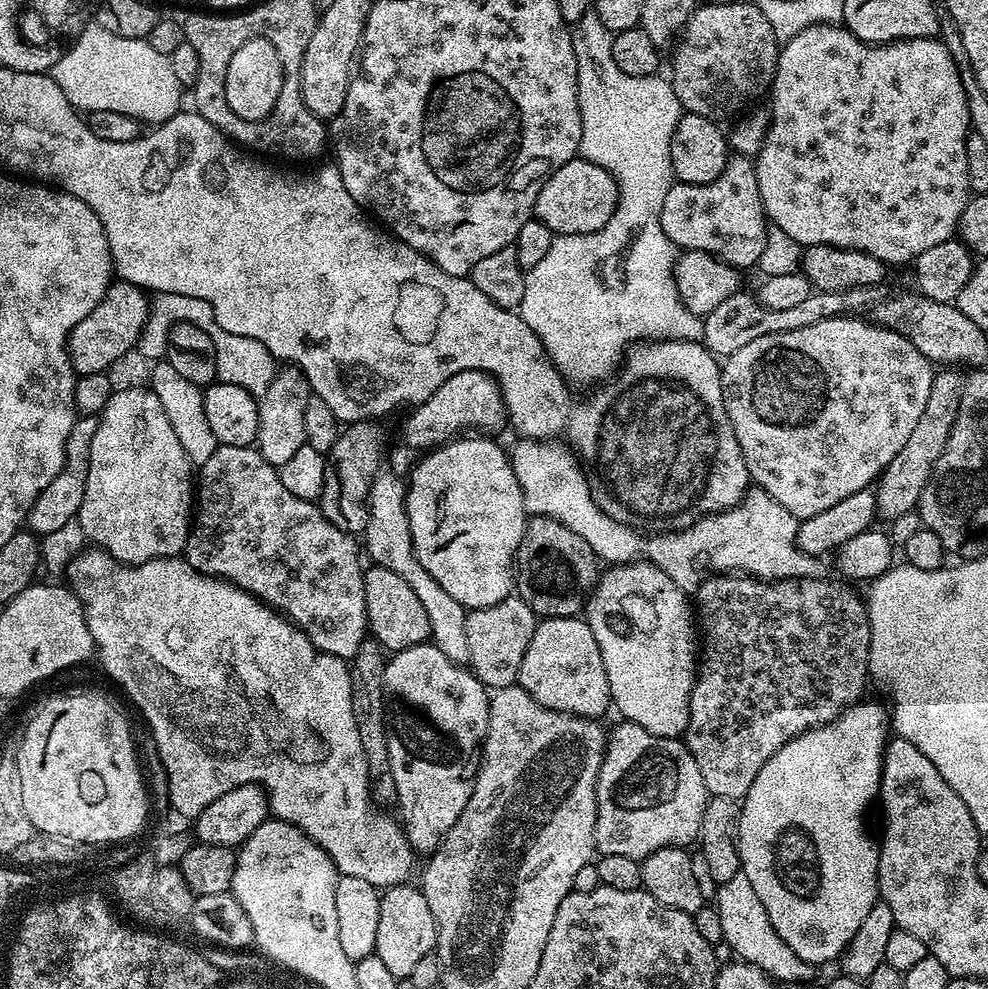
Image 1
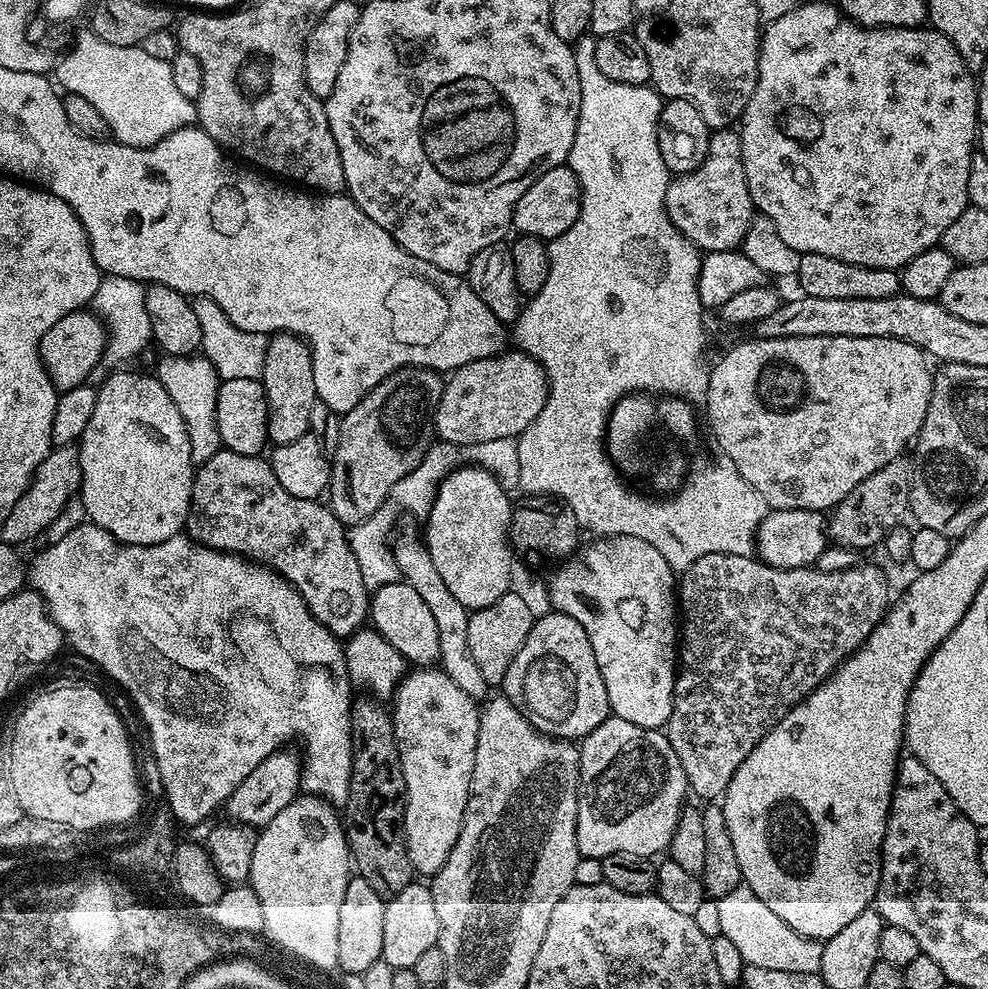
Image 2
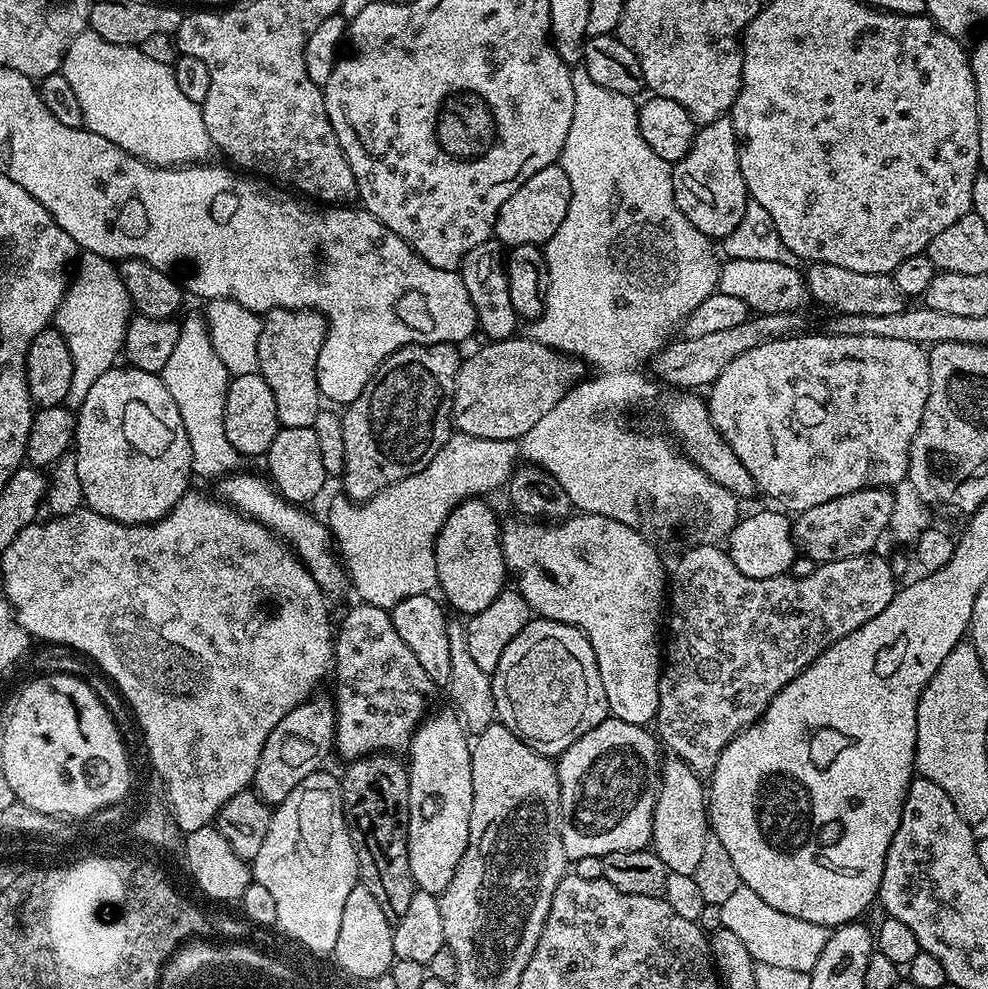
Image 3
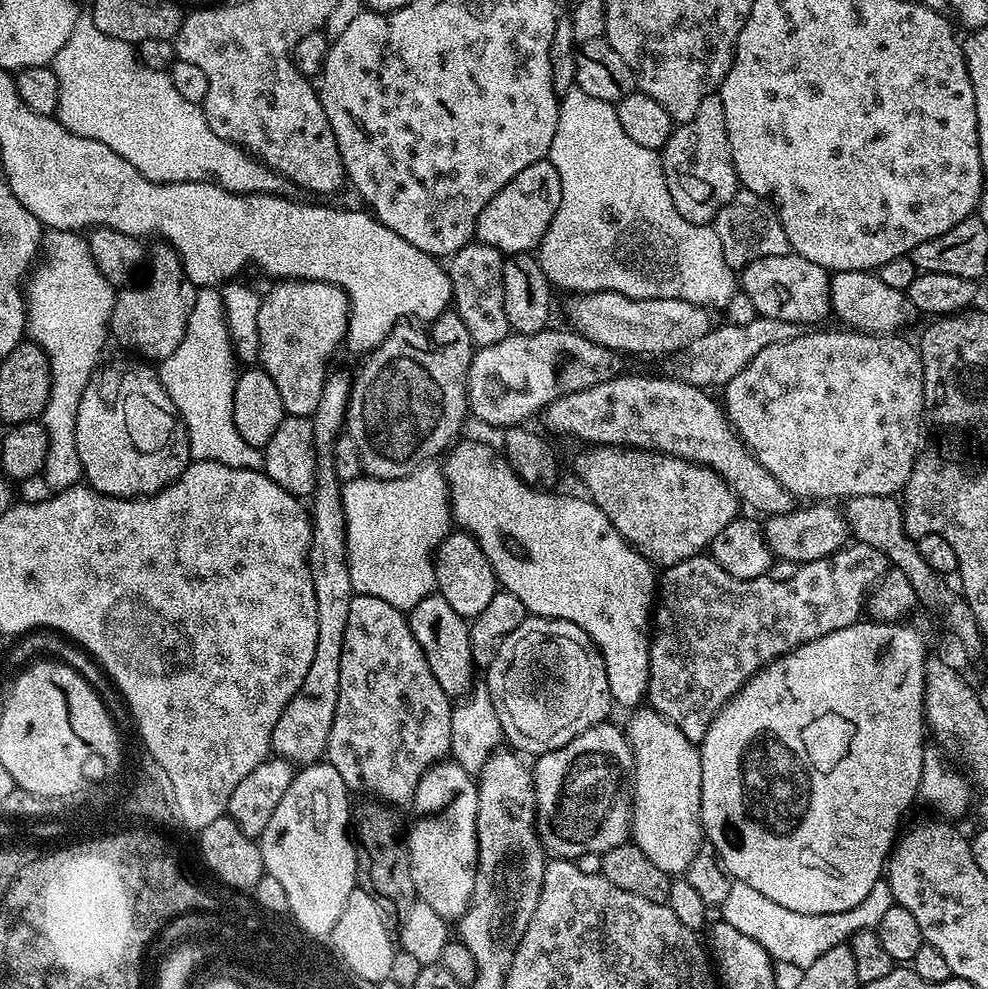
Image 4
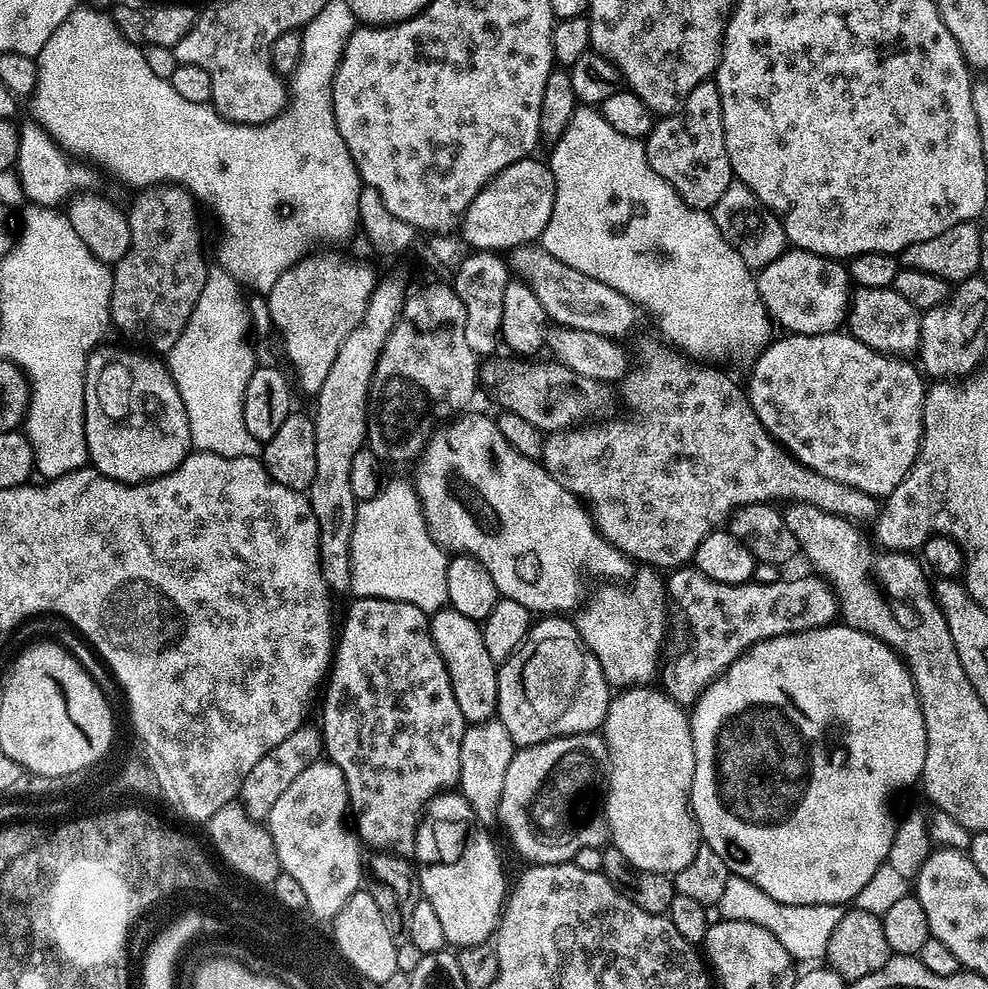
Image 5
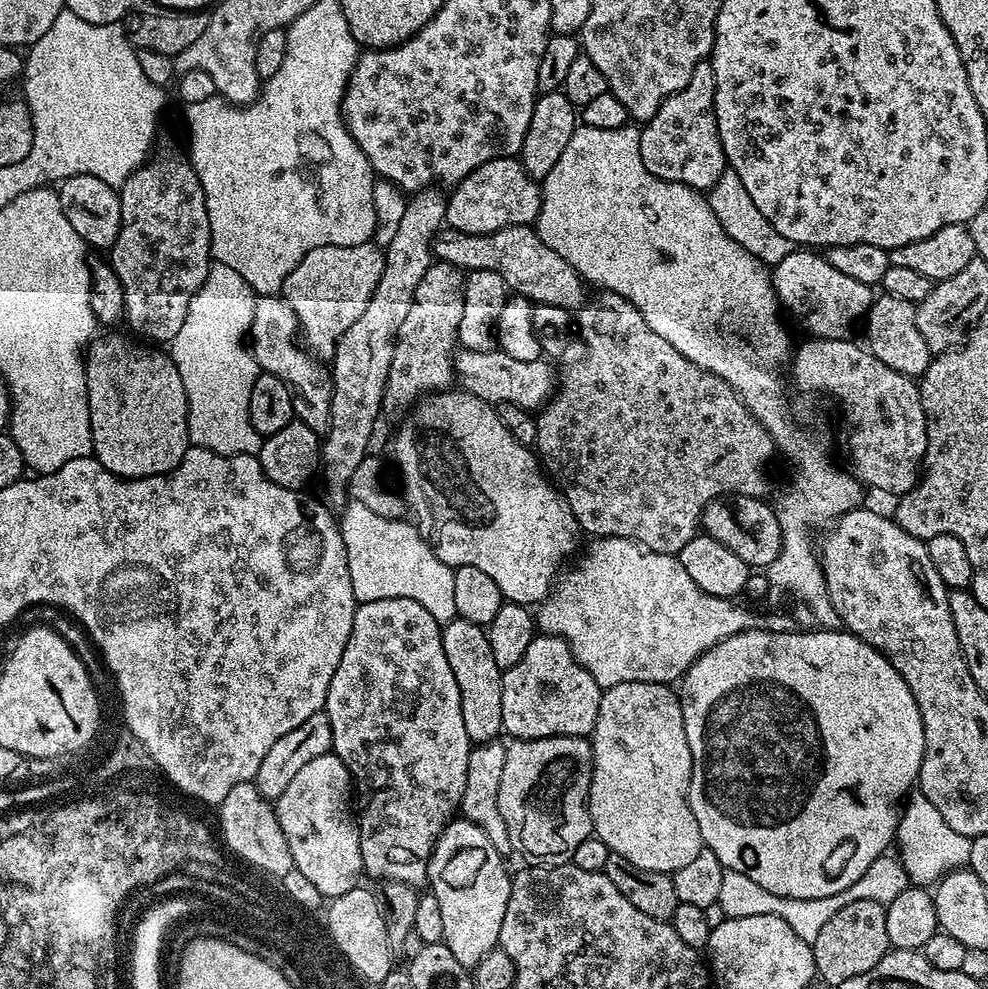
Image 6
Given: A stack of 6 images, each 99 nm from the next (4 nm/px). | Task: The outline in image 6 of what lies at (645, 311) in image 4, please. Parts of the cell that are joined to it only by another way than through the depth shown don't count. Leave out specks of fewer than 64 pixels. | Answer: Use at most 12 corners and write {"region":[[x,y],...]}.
{"region":[[445,227],[435,259],[494,270],[533,305],[579,310],[580,273],[535,227],[490,234]]}

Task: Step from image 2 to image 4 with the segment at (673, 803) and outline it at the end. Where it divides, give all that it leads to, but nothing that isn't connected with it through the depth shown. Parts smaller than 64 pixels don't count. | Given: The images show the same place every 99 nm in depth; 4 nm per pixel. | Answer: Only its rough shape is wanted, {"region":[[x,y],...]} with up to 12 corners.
{"region":[[627,735],[535,757],[536,834],[575,861],[629,839]]}

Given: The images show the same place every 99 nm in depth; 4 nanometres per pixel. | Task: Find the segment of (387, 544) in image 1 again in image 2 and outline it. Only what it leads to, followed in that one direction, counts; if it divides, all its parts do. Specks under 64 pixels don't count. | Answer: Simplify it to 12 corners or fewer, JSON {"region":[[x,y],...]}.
{"region":[[417,533],[391,545],[396,570],[430,606],[438,667],[464,693],[490,686],[470,651],[470,609],[450,594]]}

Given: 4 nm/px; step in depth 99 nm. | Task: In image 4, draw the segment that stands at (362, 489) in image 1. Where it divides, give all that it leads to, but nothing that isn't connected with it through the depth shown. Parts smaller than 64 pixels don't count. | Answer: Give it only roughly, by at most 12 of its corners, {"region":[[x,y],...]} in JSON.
{"region":[[397,324],[352,380],[363,475],[435,461],[469,415],[470,330]]}

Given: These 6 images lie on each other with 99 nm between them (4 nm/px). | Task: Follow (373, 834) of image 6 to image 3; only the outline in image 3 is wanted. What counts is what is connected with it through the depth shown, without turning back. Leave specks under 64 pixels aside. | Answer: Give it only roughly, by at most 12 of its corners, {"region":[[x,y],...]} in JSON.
{"region":[[363,602],[334,632],[334,748],[400,754],[434,685]]}

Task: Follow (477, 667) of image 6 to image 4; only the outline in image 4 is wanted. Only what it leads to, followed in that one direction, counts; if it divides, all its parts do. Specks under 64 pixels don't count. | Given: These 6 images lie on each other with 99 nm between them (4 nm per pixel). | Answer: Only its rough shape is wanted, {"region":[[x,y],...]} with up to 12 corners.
{"region":[[438,594],[407,613],[450,698],[472,690],[469,621]]}

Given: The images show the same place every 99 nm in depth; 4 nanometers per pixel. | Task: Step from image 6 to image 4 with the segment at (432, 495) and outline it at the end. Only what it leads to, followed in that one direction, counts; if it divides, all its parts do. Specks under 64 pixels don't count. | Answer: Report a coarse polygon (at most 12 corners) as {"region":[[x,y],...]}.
{"region":[[497,449],[442,464],[455,527],[525,613],[592,639],[648,695],[657,569],[583,495]]}

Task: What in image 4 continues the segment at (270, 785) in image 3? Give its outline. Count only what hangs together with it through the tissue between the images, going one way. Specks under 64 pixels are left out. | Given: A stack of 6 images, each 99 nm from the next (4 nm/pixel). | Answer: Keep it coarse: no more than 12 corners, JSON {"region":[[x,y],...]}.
{"region":[[349,377],[310,417],[316,485],[308,547],[318,642],[271,749],[303,766],[327,751],[353,598],[342,481]]}

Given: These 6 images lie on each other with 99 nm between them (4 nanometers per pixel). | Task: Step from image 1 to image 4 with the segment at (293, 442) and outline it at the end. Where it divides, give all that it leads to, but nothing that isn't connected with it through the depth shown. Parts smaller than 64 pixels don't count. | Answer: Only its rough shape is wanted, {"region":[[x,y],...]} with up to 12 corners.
{"region":[[282,280],[258,309],[258,364],[289,416],[318,410],[348,295]]}

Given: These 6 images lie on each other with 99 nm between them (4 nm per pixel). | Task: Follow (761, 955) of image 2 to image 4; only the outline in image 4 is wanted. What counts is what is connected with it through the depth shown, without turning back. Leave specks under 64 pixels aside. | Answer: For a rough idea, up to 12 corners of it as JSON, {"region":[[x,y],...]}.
{"region":[[882,878],[858,906],[798,914],[733,882],[723,923],[805,969],[894,904]]}

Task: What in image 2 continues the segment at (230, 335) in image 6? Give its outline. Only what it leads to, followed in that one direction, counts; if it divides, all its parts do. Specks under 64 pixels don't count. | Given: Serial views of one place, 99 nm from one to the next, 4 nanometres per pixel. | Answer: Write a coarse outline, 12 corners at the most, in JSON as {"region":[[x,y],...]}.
{"region":[[164,356],[158,379],[186,422],[192,463],[214,458],[218,375]]}

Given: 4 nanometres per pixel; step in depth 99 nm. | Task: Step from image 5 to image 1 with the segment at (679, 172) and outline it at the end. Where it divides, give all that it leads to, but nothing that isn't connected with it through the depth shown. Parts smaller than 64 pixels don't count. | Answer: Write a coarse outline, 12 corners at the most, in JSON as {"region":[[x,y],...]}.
{"region":[[753,157],[673,183],[660,215],[677,249],[755,269],[770,221]]}

